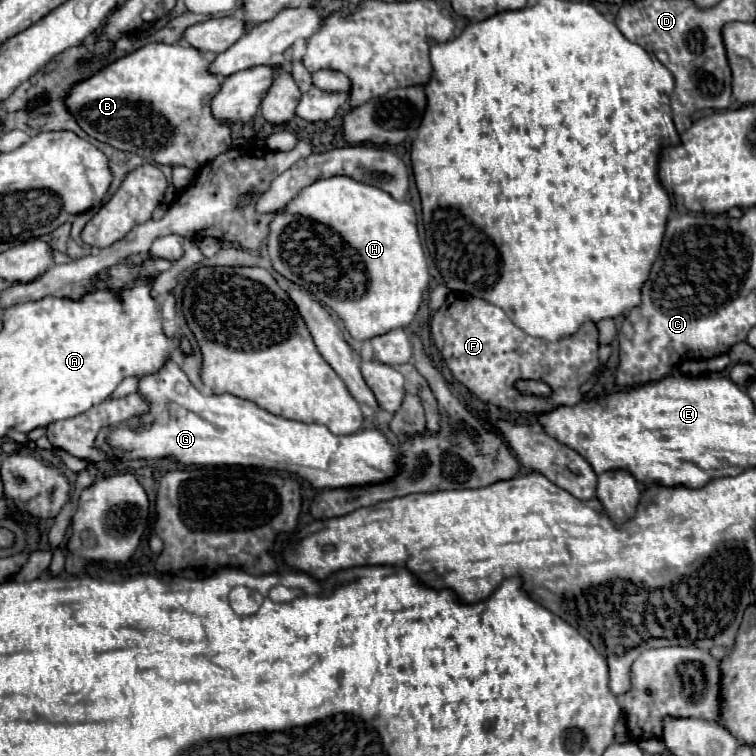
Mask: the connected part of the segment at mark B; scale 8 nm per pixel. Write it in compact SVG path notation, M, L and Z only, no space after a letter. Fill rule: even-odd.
M152 42L104 66L90 80L76 84L66 104L88 136L106 142L118 150L134 152L138 156L154 160L156 164L186 166L196 170L214 160L218 154L232 148L232 122L214 118L210 108L212 98L218 94L224 82L222 76L210 72L210 66L212 58L208 58L208 54L192 46L186 46L182 42L178 44Z

